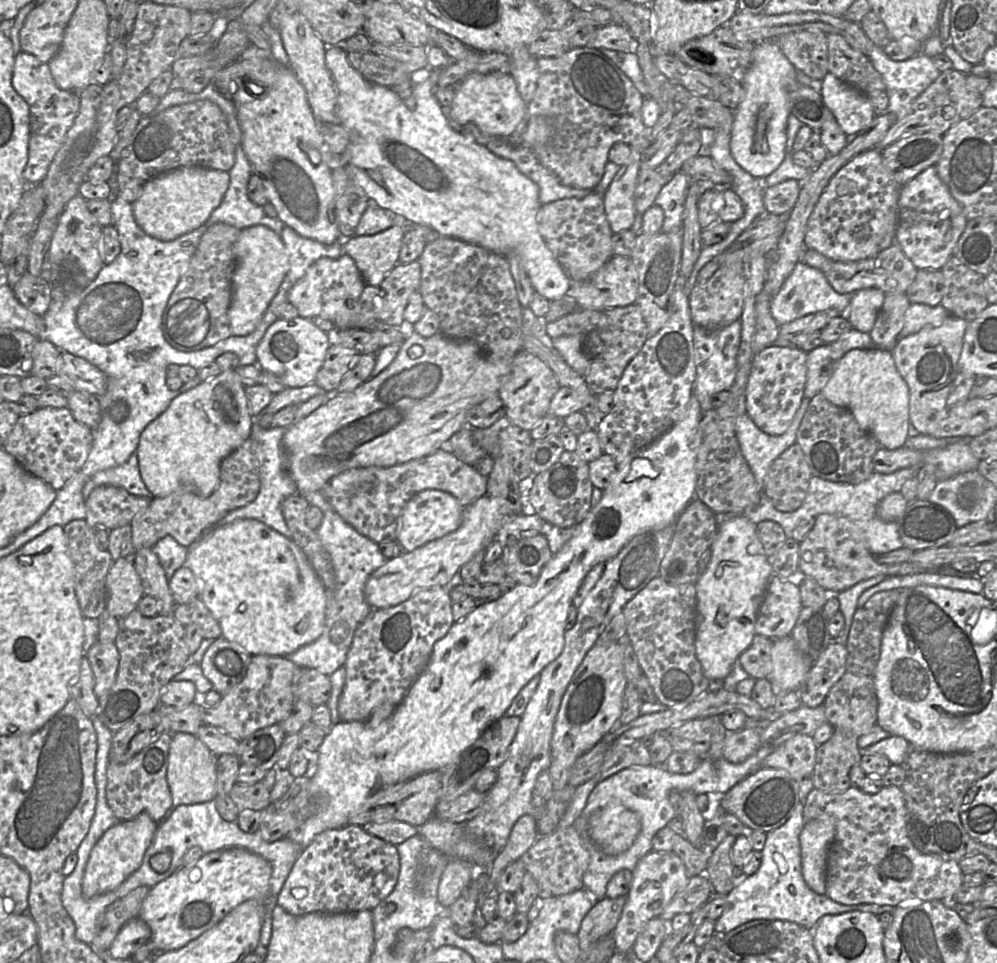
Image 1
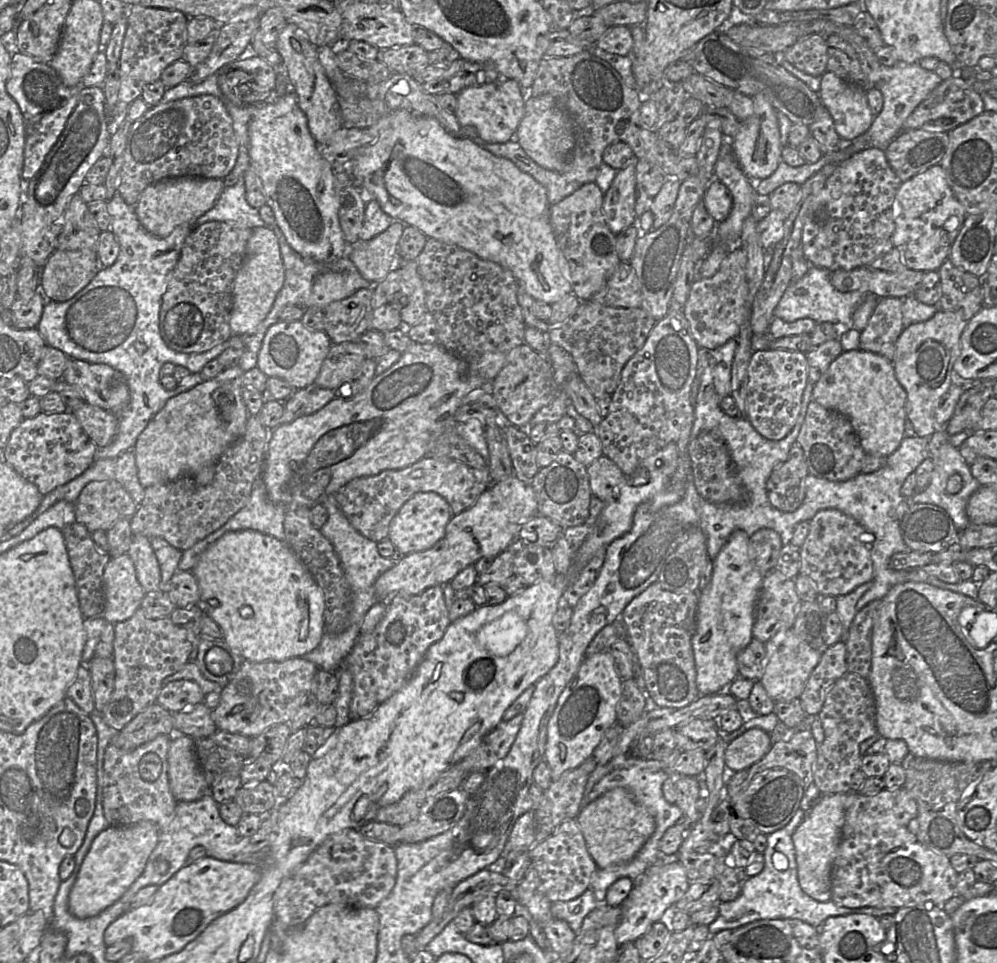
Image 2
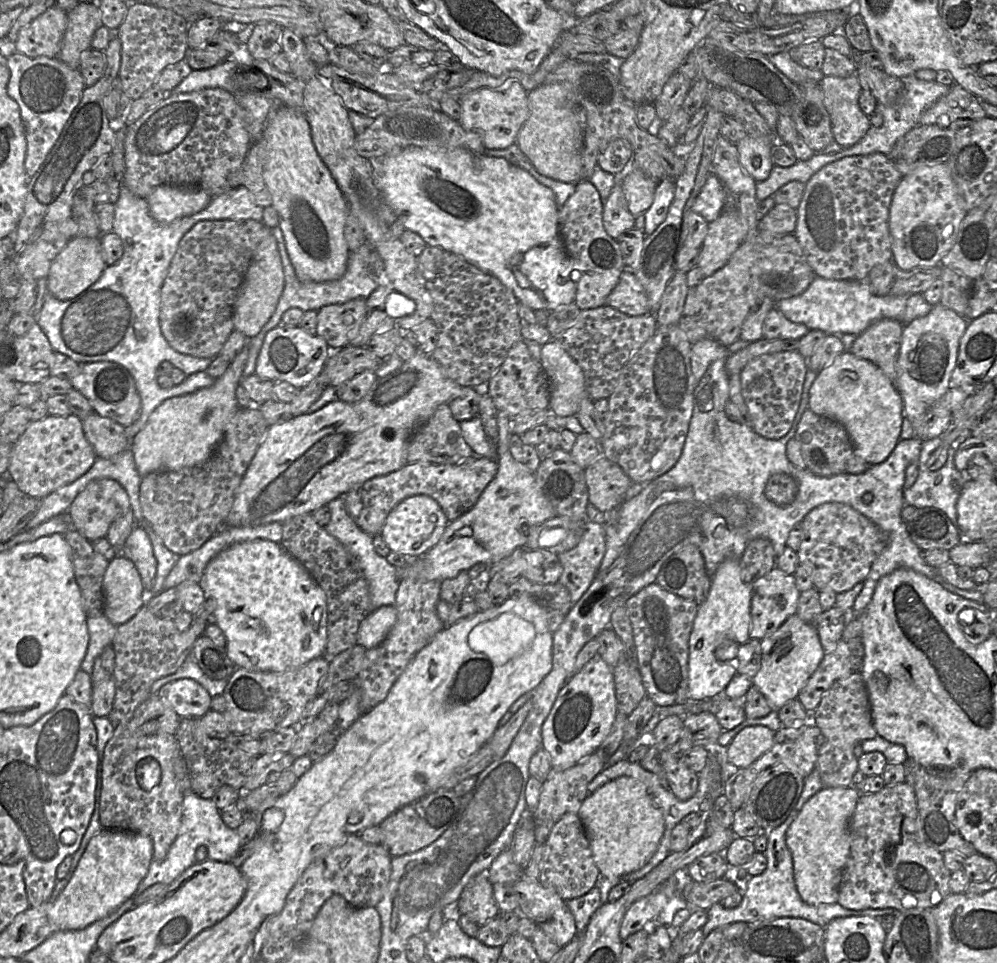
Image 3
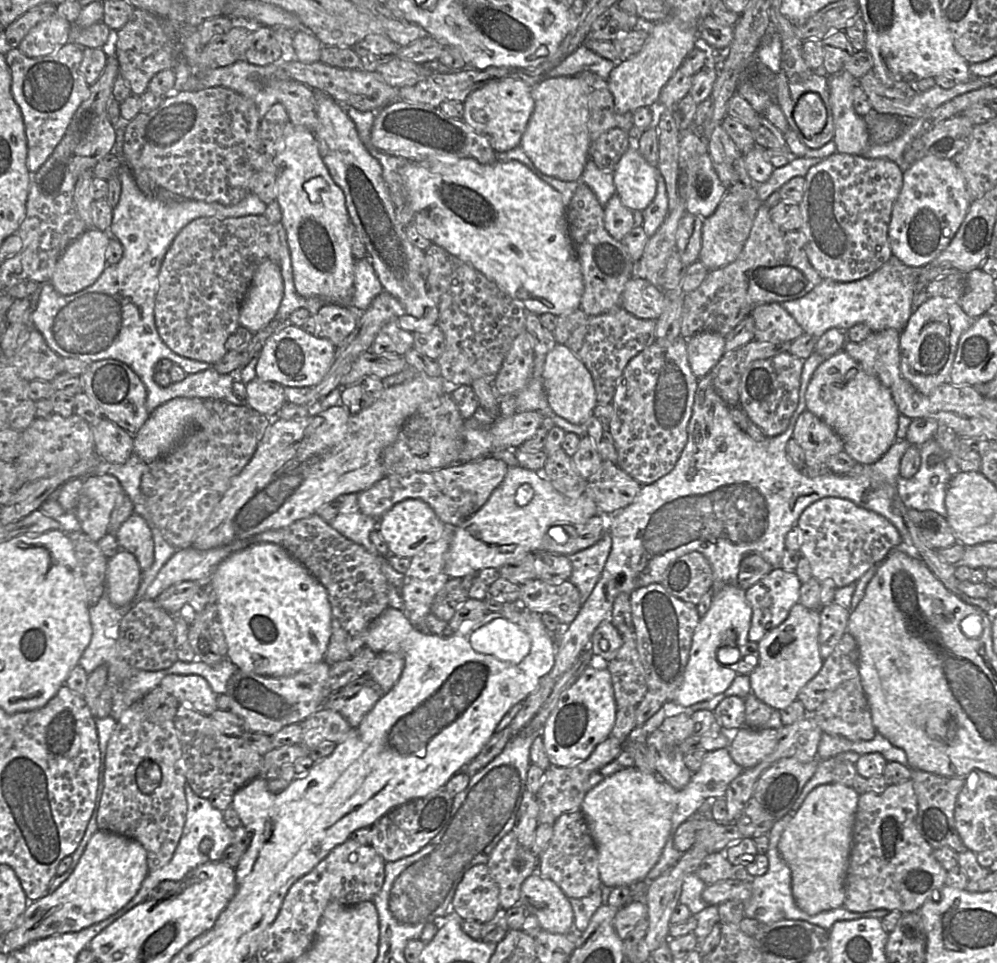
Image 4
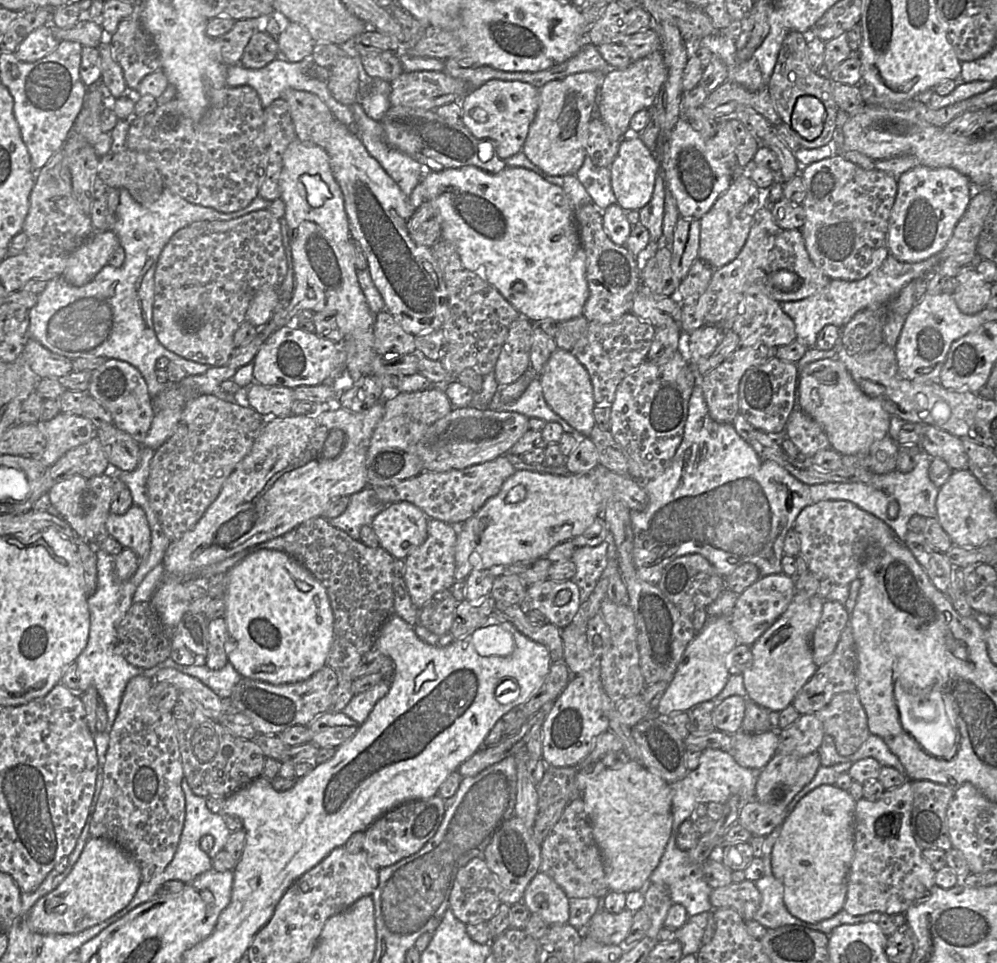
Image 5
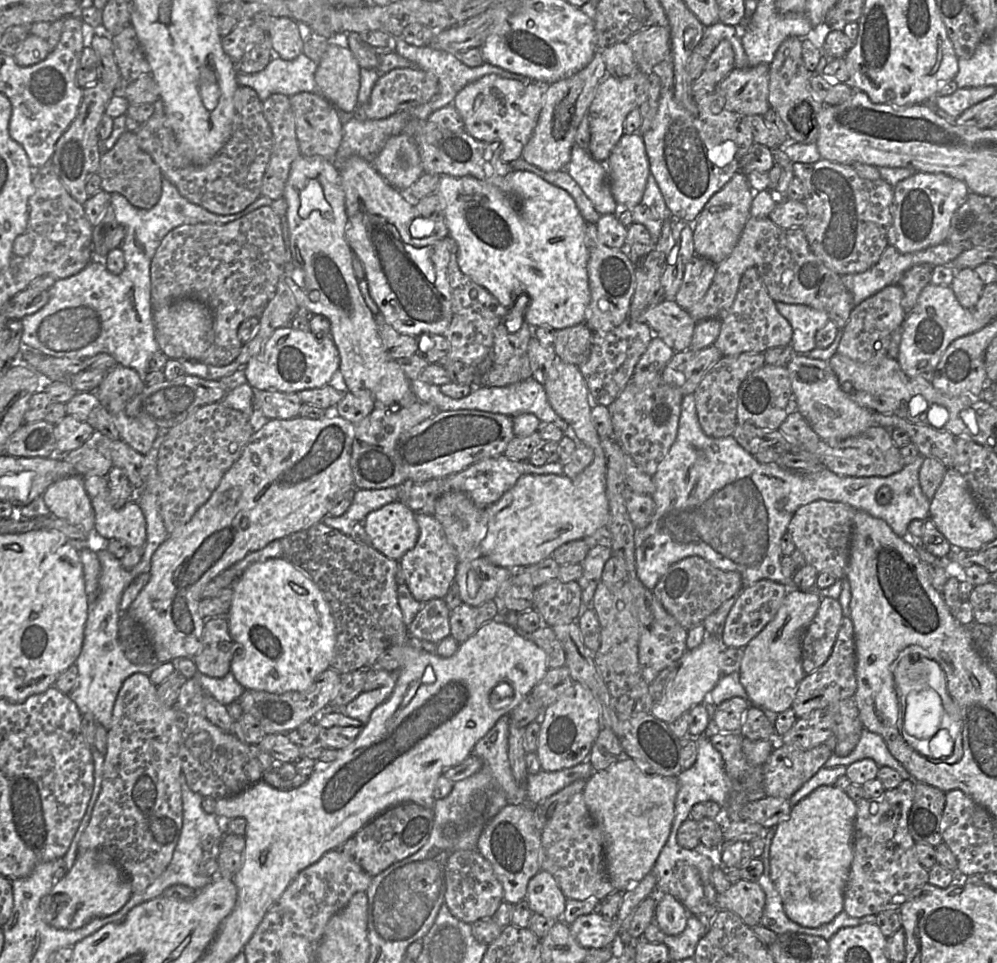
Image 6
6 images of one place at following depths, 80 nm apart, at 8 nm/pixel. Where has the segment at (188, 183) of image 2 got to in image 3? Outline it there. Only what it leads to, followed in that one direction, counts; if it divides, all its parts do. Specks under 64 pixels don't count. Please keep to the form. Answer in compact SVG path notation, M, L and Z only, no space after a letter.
M160 185L147 198L152 217L160 223L171 223L205 209L211 196L201 189Z

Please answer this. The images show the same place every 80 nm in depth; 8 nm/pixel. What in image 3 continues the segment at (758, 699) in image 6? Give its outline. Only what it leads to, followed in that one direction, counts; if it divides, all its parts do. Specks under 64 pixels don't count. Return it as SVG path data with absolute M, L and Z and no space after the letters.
M797 614L790 616L771 635L761 640L762 661L752 683L774 709L797 699L800 690L822 661L825 652L817 628L805 623Z

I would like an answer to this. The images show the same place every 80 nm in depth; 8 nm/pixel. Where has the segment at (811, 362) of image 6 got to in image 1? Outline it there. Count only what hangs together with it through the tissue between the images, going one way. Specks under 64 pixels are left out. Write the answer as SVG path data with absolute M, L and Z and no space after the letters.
M850 350L838 361L820 393L832 404L849 410L861 429L874 437L881 448L895 450L904 446L909 437L910 392L896 367L892 351Z

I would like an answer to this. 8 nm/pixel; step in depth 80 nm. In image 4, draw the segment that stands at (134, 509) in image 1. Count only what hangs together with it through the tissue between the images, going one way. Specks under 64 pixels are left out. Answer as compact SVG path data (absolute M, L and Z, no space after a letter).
M90 475L84 479L74 513L82 531L94 542L109 533L112 511L124 494L122 485L113 475Z

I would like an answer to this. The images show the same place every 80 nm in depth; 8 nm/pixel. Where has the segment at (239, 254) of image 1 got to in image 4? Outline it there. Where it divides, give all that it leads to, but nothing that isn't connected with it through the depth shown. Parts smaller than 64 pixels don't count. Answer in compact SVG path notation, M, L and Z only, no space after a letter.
M263 261L256 269L243 299L239 326L257 333L275 319L284 291L280 264Z

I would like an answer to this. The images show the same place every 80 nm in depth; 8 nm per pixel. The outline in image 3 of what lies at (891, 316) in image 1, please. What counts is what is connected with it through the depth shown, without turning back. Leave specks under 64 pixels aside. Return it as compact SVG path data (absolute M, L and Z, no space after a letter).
M884 318L862 332L850 350L855 356L877 365L897 388L897 360L904 325Z

